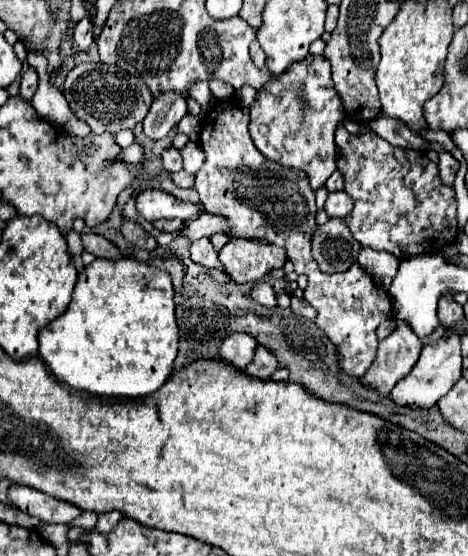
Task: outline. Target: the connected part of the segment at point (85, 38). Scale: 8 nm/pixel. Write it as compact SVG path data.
M82 19L74 29L74 41L80 47L80 51L88 51L94 45L94 33L92 33L92 21Z

